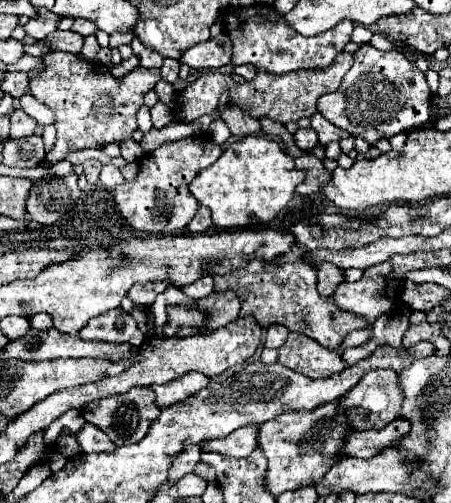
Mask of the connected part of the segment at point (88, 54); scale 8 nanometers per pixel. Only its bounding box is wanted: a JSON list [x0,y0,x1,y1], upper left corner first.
[81,36,99,62]

